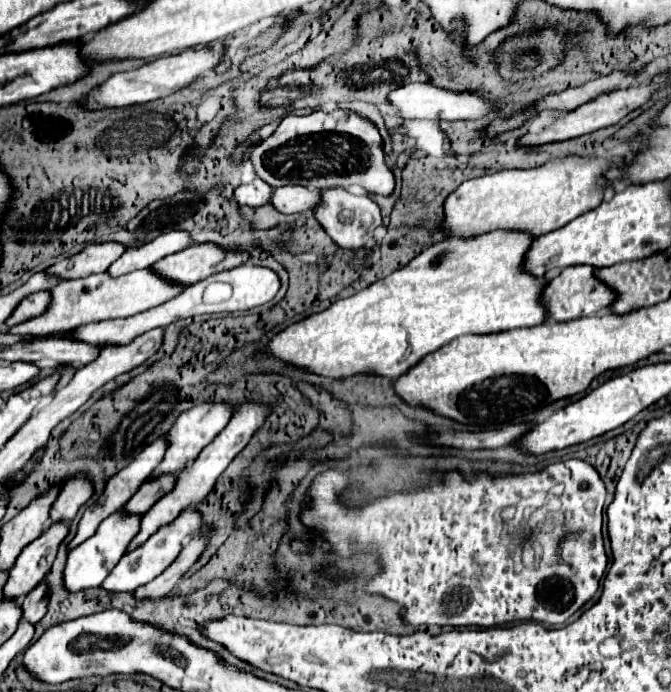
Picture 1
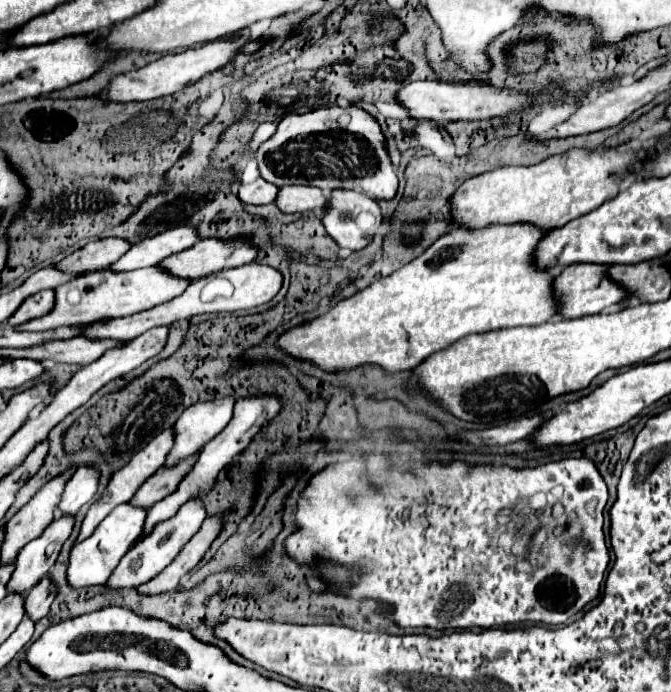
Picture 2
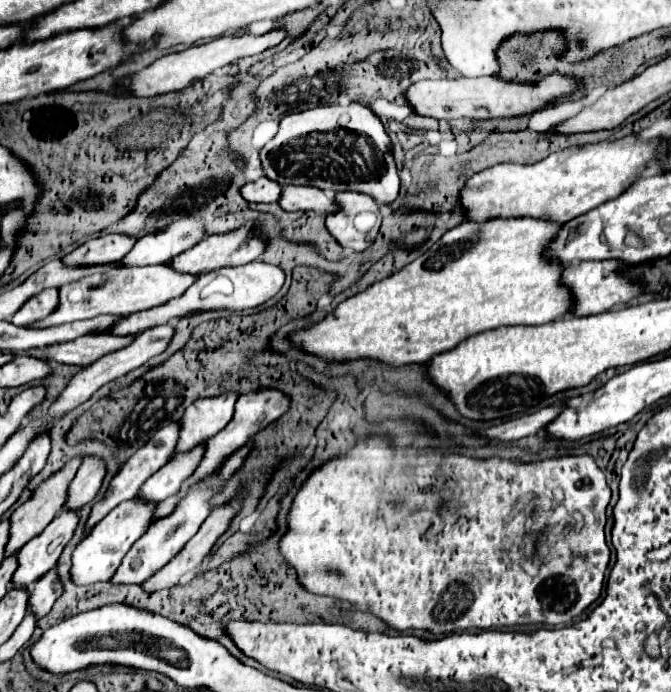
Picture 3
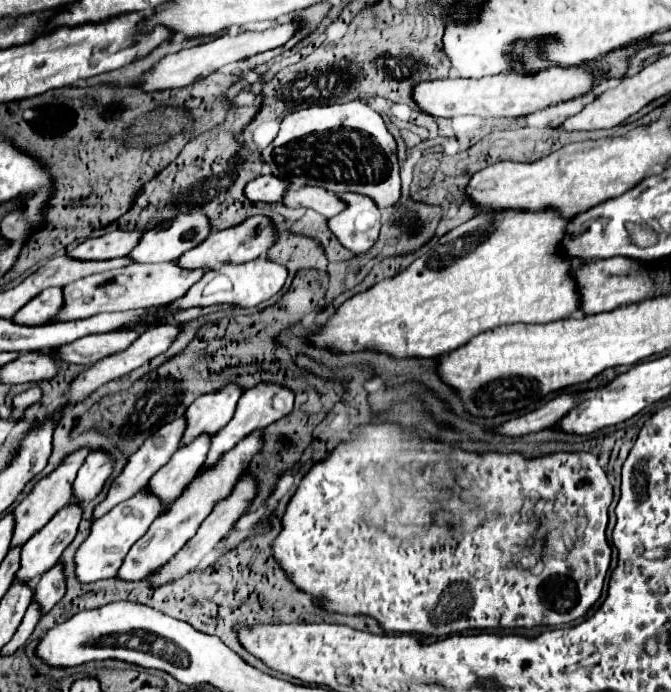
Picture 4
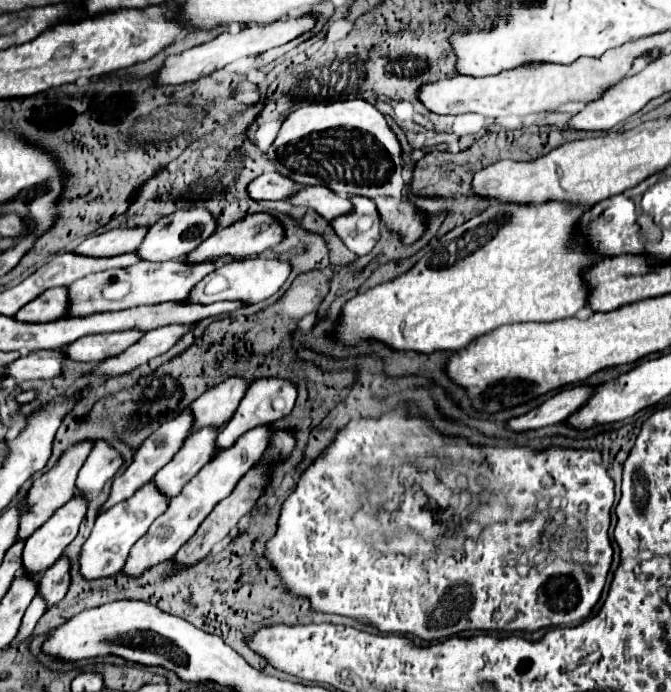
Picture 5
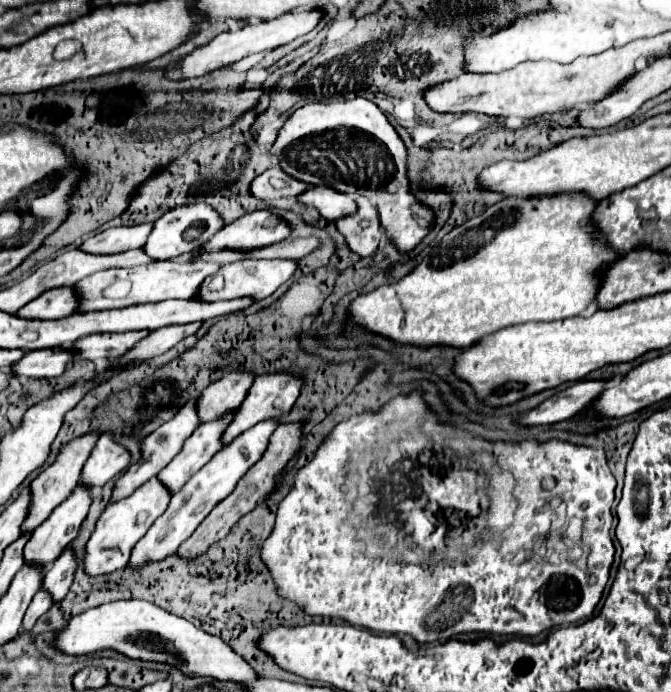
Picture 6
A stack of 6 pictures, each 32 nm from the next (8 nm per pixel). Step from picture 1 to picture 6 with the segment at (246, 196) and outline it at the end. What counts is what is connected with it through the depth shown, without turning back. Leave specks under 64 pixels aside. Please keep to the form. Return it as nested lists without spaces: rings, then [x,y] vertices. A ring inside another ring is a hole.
[[[272,168],[272,170],[262,172],[258,178],[254,178],[250,192],[256,198],[268,202],[268,200],[278,200],[278,198],[296,198],[300,196],[300,192],[308,188],[310,184],[304,184],[302,180],[286,176],[286,172],[280,168]]]

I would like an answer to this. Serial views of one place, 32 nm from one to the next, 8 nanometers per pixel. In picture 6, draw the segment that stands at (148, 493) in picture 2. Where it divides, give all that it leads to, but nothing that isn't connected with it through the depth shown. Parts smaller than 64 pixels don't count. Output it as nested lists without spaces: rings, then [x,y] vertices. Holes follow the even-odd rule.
[[[228,412],[228,416],[220,416],[220,420],[200,424],[196,432],[186,440],[176,460],[172,460],[172,464],[168,464],[168,468],[158,474],[158,480],[170,492],[178,492],[204,464],[208,464],[208,460],[212,460],[216,452],[222,450],[224,444],[220,444],[220,436],[224,434],[224,428],[232,424],[234,416],[236,412]]]

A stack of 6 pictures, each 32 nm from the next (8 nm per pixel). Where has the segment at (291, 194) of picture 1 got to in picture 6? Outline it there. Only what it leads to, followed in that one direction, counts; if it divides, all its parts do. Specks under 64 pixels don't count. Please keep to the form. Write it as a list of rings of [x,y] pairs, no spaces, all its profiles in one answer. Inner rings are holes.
[[[312,186],[300,194],[298,200],[308,206],[316,206],[326,220],[338,220],[340,216],[352,216],[352,212],[356,212],[356,200],[330,186]]]

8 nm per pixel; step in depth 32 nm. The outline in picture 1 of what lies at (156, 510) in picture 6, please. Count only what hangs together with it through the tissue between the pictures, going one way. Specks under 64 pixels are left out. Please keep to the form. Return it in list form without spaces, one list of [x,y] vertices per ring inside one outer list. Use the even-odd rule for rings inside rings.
[[[124,506],[118,508],[116,512],[112,512],[112,516],[108,516],[98,526],[94,536],[84,540],[84,544],[80,544],[78,548],[74,548],[68,554],[68,562],[66,562],[66,570],[64,570],[64,584],[66,584],[66,588],[70,592],[78,592],[78,590],[100,586],[106,580],[106,576],[112,572],[112,568],[118,564],[118,560],[126,554],[128,540],[132,540],[132,536],[136,536],[136,528],[140,528],[142,516],[144,514],[132,516],[130,512],[124,512]]]

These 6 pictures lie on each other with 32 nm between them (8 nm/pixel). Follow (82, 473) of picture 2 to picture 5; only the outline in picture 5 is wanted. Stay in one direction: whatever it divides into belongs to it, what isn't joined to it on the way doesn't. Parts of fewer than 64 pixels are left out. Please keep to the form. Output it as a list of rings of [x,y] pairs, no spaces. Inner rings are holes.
[[[98,440],[78,474],[76,490],[84,492],[90,498],[92,492],[100,490],[106,484],[106,480],[114,478],[114,474],[122,466],[124,466],[122,454],[116,448],[112,448],[112,444],[108,444],[106,440]]]

